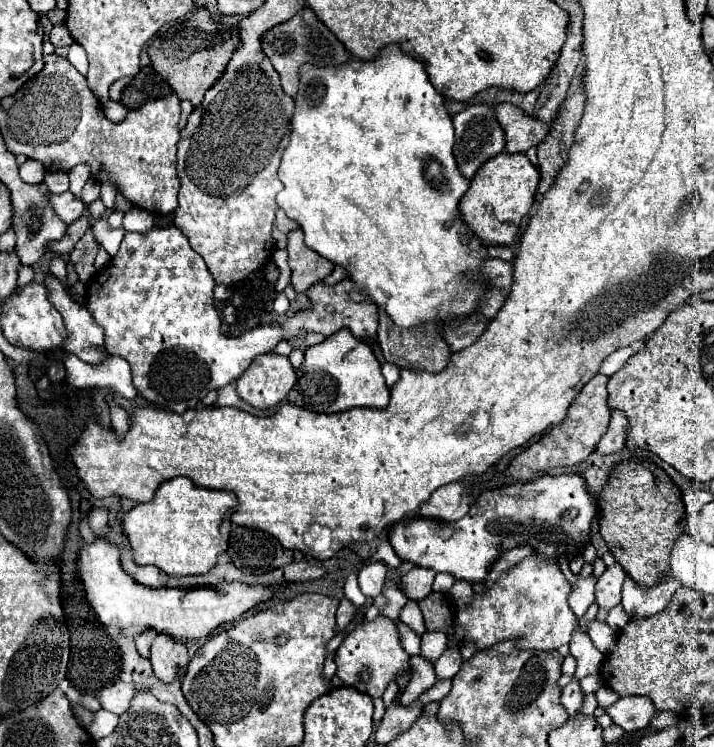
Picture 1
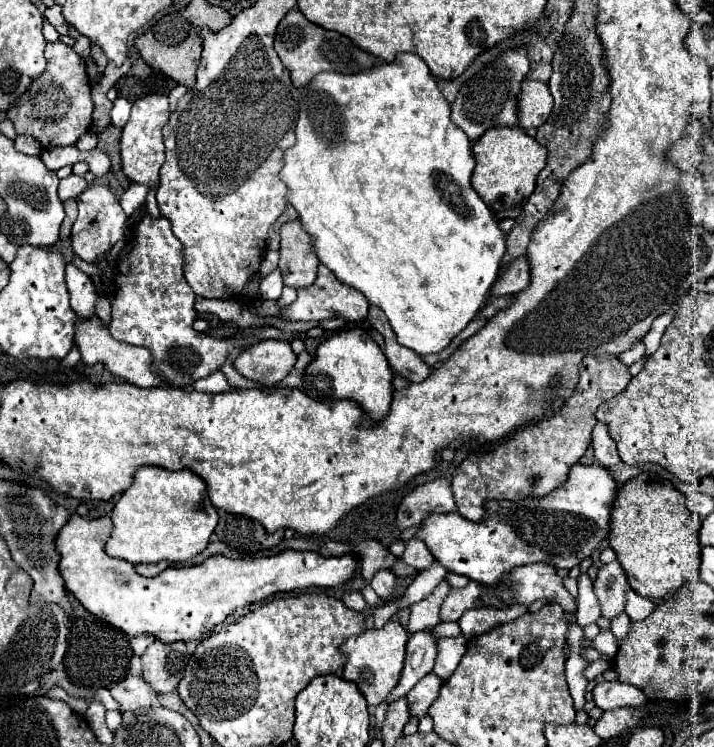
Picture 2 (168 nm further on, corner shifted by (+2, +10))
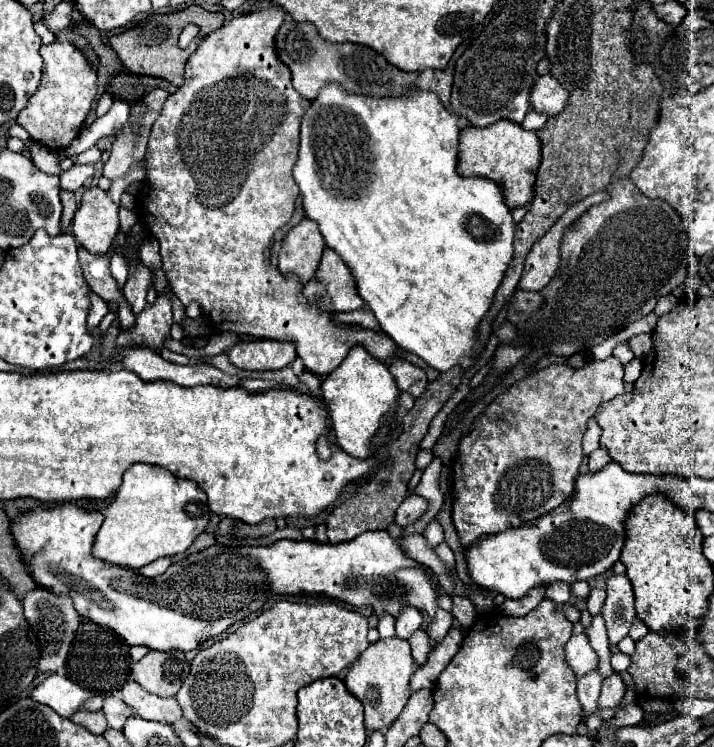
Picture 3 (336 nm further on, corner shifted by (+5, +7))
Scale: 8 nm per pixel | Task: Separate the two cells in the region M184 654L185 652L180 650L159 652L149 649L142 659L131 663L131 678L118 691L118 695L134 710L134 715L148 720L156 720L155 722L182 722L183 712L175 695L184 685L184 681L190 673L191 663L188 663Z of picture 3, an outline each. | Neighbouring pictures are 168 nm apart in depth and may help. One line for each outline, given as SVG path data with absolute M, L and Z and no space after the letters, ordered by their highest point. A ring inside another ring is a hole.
M149 649L149 652L142 659L131 663L131 678L151 694L160 697L175 697L190 673L191 663L188 663L184 654L185 652L180 650L159 652Z
M133 678L125 682L118 691L119 697L134 710L134 715L155 722L182 722L183 712L175 697L160 697L139 686Z

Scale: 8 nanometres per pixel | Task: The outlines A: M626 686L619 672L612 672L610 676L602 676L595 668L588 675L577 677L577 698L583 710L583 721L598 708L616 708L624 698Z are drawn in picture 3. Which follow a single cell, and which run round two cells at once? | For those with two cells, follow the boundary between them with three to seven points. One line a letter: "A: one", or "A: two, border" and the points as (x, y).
A: two, border (604, 678), (600, 684), (597, 700), (599, 707)

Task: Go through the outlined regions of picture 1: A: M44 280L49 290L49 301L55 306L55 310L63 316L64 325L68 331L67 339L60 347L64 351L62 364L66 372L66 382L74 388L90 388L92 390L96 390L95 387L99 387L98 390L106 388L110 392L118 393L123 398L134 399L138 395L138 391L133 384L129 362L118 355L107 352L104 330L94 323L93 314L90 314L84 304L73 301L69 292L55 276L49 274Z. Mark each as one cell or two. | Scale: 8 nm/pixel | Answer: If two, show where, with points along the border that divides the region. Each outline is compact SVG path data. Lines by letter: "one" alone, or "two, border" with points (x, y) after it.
A: two, border (64, 352), (72, 352), (78, 358), (91, 364), (100, 362), (110, 354)

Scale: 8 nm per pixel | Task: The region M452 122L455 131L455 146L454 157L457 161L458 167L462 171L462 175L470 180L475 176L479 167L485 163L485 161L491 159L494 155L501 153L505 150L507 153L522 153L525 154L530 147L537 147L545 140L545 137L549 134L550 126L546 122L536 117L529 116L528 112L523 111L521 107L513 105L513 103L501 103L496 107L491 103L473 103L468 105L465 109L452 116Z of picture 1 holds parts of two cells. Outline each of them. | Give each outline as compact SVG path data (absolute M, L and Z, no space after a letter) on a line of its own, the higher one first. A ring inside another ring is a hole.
M513 103L496 106L497 121L505 132L507 153L525 154L530 147L537 147L549 134L550 126Z
M473 103L452 116L455 131L454 157L462 175L470 180L479 167L494 155L501 153L506 145L505 132L497 121L496 107L491 103Z

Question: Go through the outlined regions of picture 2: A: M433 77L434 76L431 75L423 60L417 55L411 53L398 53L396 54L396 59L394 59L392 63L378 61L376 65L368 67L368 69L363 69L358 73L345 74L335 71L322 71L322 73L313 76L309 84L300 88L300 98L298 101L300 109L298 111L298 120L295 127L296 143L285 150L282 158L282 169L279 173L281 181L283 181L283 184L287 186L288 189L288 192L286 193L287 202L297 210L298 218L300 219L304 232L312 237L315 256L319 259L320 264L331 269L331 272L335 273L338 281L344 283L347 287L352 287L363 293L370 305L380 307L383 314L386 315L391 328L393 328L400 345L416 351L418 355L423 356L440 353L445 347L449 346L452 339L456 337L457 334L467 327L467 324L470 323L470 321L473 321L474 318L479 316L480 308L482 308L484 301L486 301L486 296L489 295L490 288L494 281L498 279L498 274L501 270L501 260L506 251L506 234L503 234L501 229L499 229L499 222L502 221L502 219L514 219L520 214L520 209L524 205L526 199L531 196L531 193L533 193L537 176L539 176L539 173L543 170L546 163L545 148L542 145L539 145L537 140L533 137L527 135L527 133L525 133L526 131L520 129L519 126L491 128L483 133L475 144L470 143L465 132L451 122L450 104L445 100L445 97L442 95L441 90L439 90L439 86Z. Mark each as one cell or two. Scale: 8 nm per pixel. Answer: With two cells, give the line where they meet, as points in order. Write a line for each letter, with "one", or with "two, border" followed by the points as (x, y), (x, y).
A: two, border (472, 144), (471, 151), (474, 165), (469, 179), (470, 185), (498, 222)

